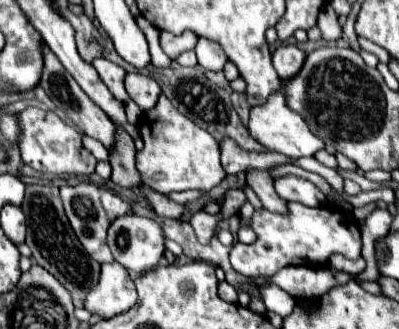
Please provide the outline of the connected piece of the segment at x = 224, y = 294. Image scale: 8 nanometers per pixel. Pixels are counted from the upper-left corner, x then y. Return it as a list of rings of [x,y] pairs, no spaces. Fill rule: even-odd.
[[[225,280],[223,282],[219,282],[219,296],[225,300],[225,302],[237,302],[237,290],[231,286],[231,284],[227,284]]]

